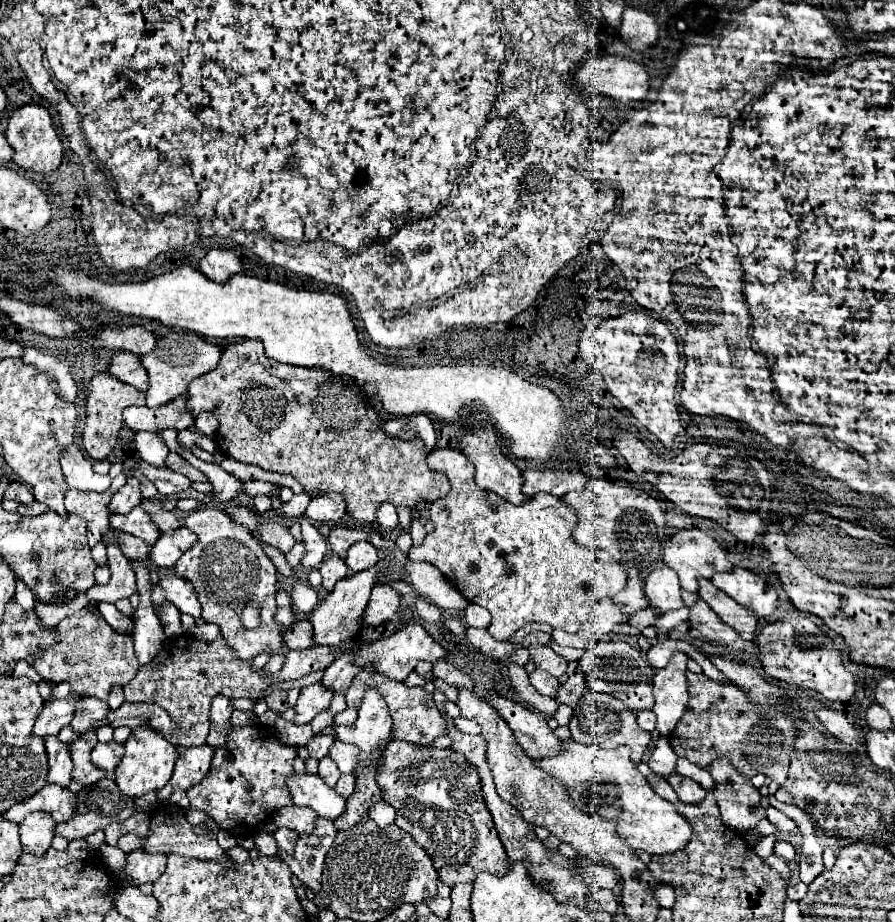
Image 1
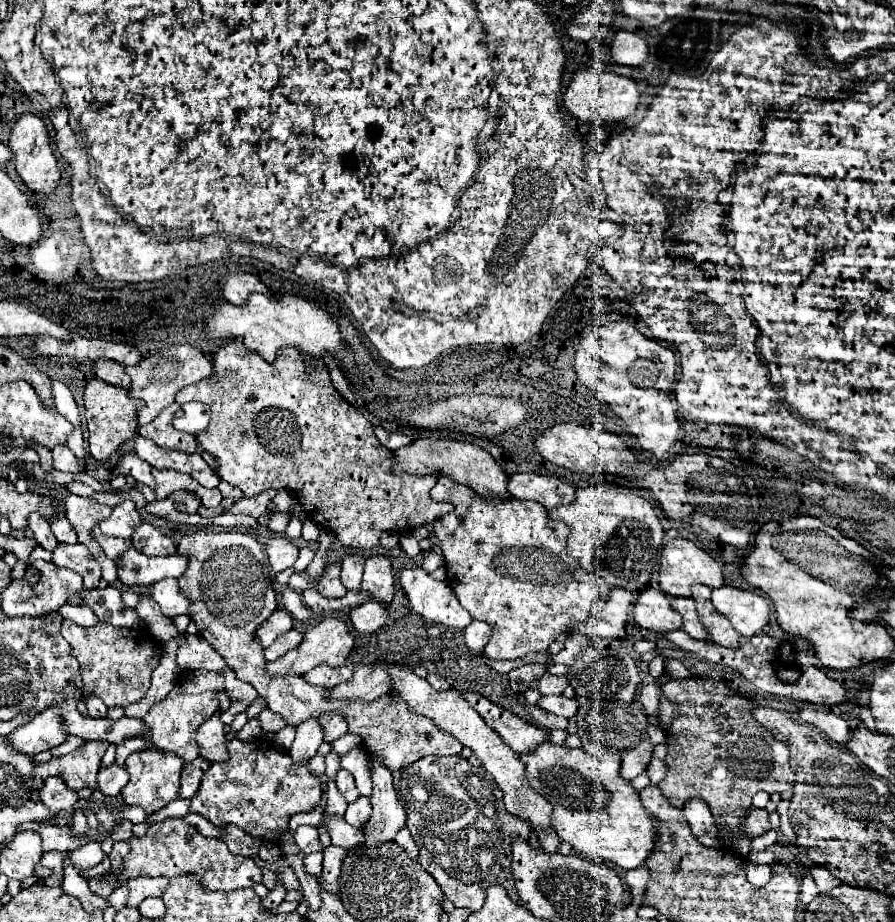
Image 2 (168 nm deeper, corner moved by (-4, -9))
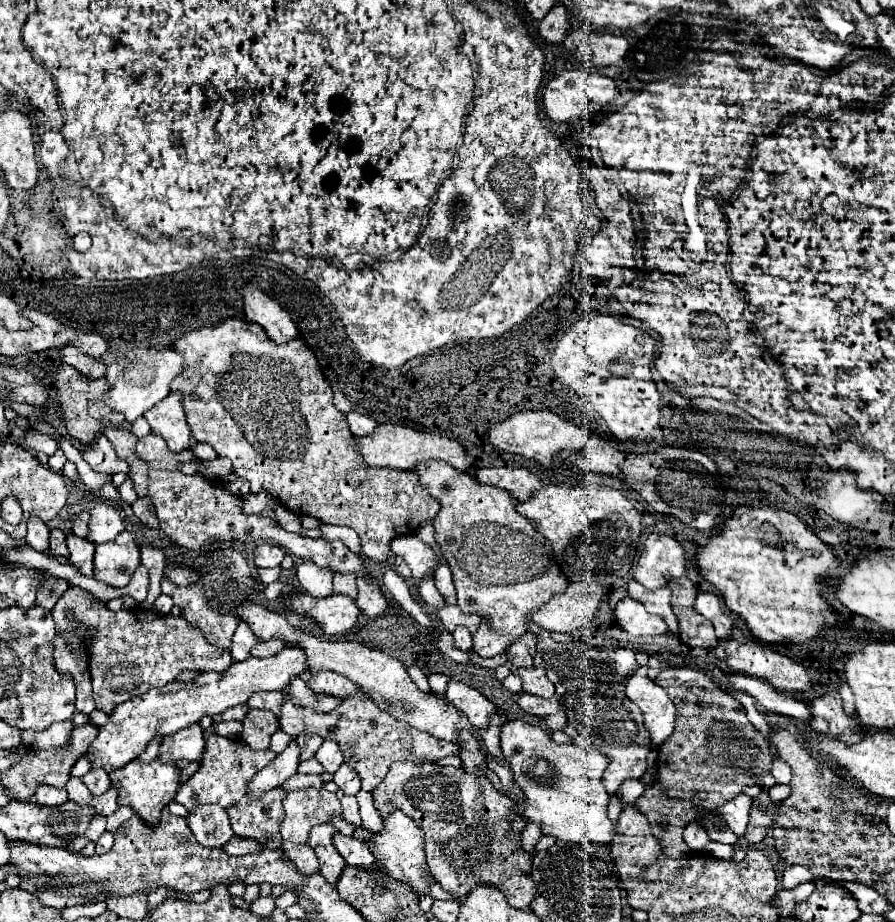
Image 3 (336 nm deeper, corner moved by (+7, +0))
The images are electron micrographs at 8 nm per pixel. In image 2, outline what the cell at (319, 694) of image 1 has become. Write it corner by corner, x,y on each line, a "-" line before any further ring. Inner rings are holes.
309,718
305,722
301,722
297,726
297,734
293,740
293,746
289,750
289,754
293,756
293,762
299,764
301,760
309,760
313,756
313,752
317,752
317,748
323,742
323,728
319,724
317,718

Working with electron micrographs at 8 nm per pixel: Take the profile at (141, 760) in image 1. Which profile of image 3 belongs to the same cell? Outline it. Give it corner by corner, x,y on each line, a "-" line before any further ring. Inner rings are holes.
138,759
130,761
126,767
118,769
118,771
112,771
110,773
110,779
112,779
112,785
118,789
120,797
118,797
118,803
120,805
128,805
134,809
134,813
148,825
148,827
154,827
154,823
158,825
160,821
160,813
162,809
174,799
178,787
180,787
180,775
178,775
178,769
174,765
166,765
162,763
160,759
154,759
150,763
140,763

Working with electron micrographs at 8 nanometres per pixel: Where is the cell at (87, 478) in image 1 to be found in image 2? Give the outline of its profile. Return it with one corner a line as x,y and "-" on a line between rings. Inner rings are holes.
57,446
51,450
53,452
53,466
61,472
71,472
75,476
85,472
85,466
81,464
81,460
77,460
77,456
67,448
67,446

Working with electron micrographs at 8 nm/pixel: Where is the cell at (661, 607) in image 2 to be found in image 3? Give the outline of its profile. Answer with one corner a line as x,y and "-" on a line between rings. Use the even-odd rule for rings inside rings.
622,599
614,609
614,617
616,617
616,623
630,635
656,637
668,631
664,619
650,615
644,607
640,607
640,603
634,603
632,599

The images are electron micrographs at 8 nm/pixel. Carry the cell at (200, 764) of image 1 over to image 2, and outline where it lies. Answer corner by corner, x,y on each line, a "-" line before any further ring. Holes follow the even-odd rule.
197,758
193,762
187,762
183,766
183,774
181,774
181,788
179,788
179,798
191,798
203,780
203,774
209,770
211,762
205,758

